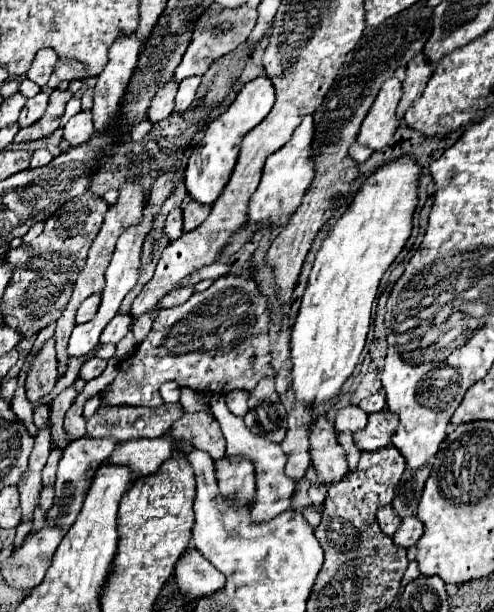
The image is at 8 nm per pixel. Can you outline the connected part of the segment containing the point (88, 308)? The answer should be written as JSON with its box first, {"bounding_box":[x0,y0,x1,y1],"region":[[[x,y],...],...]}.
{"bounding_box":[76,294,100,324],"region":[[[92,294],[90,298],[86,298],[80,304],[78,312],[76,312],[76,324],[84,324],[84,322],[92,320],[94,314],[96,314],[96,310],[98,310],[98,306],[100,306],[100,294]]]}

